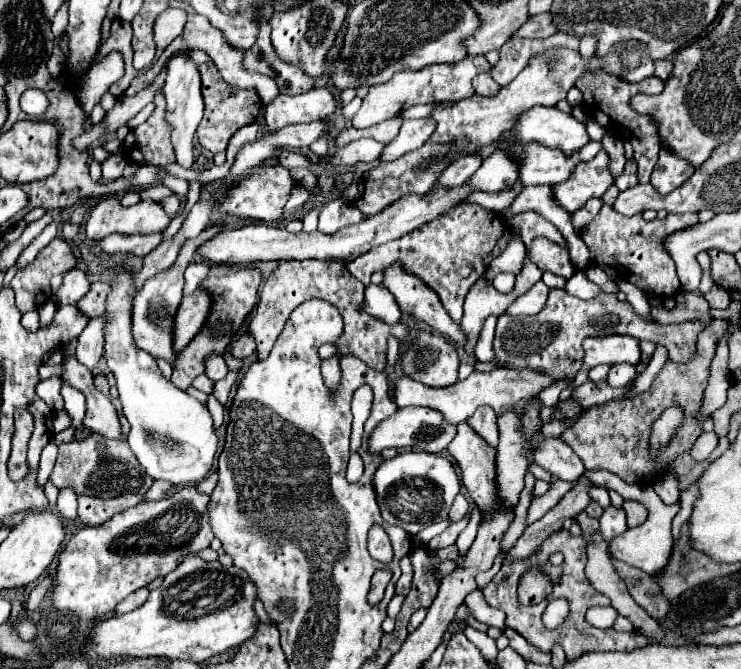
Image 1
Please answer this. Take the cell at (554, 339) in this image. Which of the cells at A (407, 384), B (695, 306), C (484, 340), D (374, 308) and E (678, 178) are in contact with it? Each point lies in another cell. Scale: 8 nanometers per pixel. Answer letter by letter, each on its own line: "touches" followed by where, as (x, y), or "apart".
A: touches (526, 367)
B: touches (678, 323)
C: touches (492, 341)
D: apart
E: apart

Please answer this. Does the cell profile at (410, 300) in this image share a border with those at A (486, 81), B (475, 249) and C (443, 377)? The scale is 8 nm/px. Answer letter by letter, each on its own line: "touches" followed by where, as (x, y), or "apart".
A: apart
B: touches (428, 287)
C: touches (443, 336)

